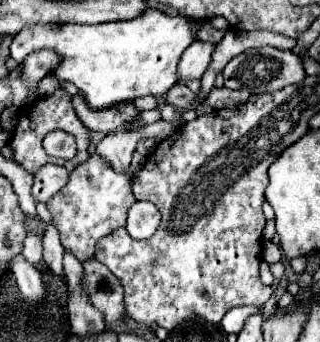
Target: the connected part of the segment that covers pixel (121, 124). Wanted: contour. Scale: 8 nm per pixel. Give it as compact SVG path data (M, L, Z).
M73 96L73 108L77 118L93 132L103 132L111 134L117 130L123 130L137 114L139 110L133 104L119 104L115 108L103 108L103 110L93 110L87 106L83 96Z

